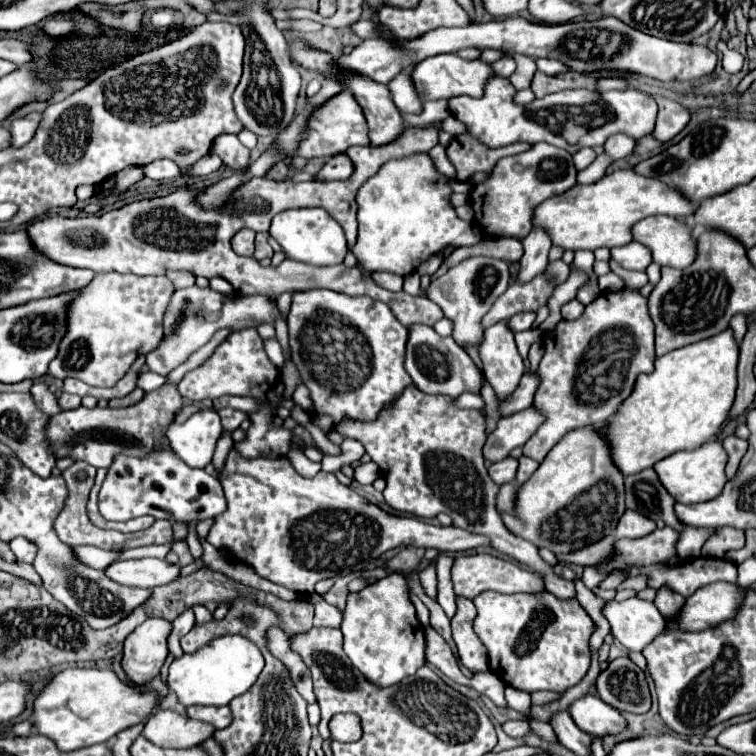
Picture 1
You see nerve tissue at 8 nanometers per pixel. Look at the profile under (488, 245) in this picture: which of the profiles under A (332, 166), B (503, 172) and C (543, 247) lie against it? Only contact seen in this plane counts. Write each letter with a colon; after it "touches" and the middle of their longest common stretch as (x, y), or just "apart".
A: apart
B: touches (506, 237)
C: touches (523, 250)

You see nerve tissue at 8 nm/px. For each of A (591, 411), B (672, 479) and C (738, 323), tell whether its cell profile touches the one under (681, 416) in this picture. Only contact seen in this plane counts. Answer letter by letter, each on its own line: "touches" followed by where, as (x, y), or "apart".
A: touches (631, 391)
B: touches (682, 450)
C: touches (734, 334)

